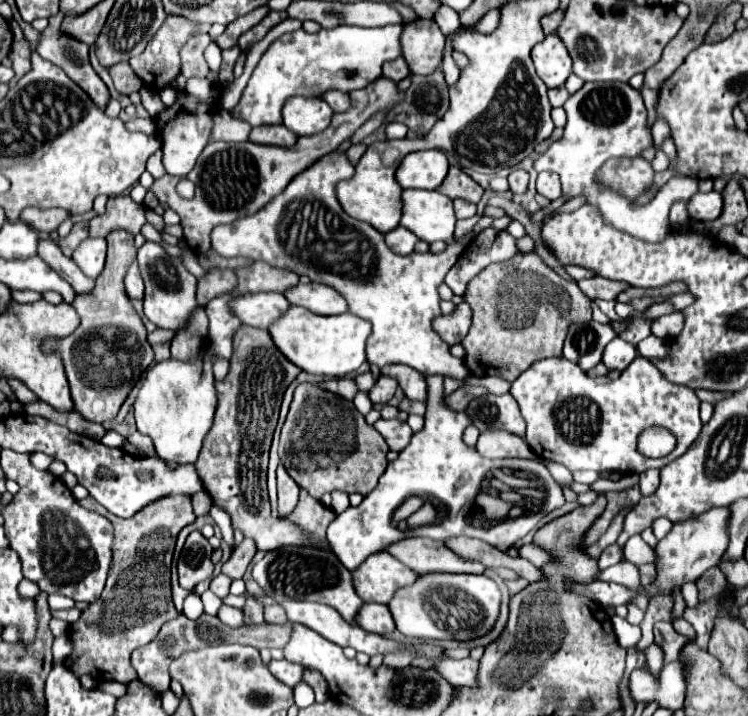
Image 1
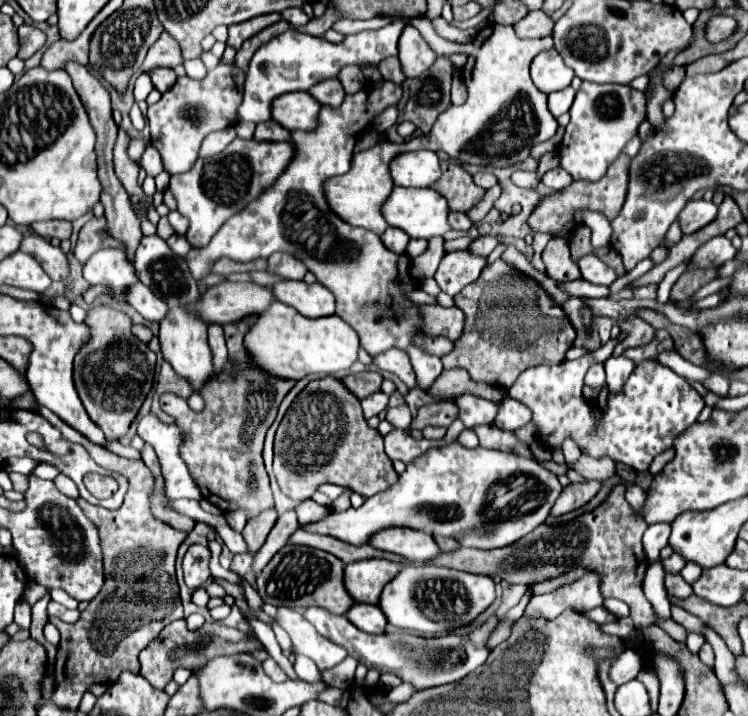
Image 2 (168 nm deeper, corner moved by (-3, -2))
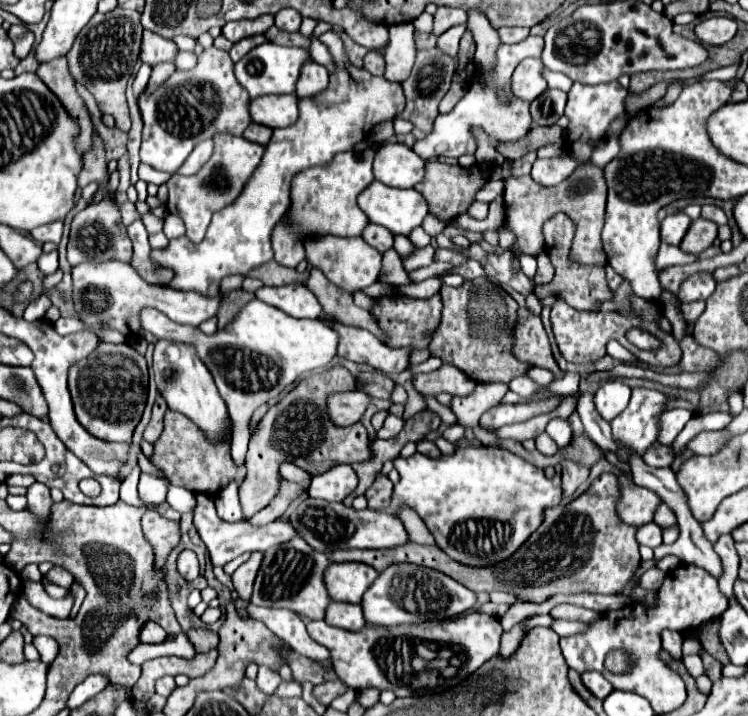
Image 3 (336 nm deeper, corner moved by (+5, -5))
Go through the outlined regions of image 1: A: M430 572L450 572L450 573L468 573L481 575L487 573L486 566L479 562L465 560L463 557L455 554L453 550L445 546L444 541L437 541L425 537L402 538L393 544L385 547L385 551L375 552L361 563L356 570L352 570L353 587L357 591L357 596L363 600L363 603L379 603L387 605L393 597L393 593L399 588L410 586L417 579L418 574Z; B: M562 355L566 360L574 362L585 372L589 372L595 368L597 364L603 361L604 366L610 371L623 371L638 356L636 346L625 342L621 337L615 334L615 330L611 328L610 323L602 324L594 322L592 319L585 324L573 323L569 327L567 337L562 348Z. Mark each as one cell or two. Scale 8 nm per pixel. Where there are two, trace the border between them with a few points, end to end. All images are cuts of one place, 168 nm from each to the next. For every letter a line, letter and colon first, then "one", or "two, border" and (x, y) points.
A: two, border (385, 551), (395, 556), (417, 575)
B: two, border (617, 336), (602, 351), (602, 360)

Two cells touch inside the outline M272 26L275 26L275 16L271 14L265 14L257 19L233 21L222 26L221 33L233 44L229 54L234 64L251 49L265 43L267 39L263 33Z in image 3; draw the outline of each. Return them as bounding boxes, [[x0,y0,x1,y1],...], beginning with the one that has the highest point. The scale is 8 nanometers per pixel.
[[221,14,275,44],[230,34,267,64]]

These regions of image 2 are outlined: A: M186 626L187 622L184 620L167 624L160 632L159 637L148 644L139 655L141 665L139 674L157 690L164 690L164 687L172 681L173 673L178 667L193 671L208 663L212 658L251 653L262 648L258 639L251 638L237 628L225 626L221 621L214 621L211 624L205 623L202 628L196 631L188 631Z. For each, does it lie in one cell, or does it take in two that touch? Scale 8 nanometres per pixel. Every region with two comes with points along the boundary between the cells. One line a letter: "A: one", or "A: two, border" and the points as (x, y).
A: one

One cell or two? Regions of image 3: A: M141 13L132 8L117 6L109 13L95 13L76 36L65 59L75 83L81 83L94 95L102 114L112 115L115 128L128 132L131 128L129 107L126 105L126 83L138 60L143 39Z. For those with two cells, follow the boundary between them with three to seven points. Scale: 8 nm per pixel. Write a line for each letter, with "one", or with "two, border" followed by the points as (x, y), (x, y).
A: one

